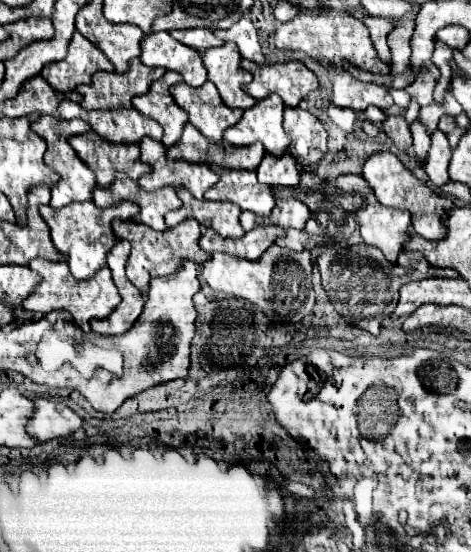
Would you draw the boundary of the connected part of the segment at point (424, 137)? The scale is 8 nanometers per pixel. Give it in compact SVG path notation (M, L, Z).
M416 121L410 125L410 129L412 129L412 137L414 137L414 155L418 157L420 163L424 163L428 149L430 149L430 133L426 129L422 129L420 123L416 123Z

